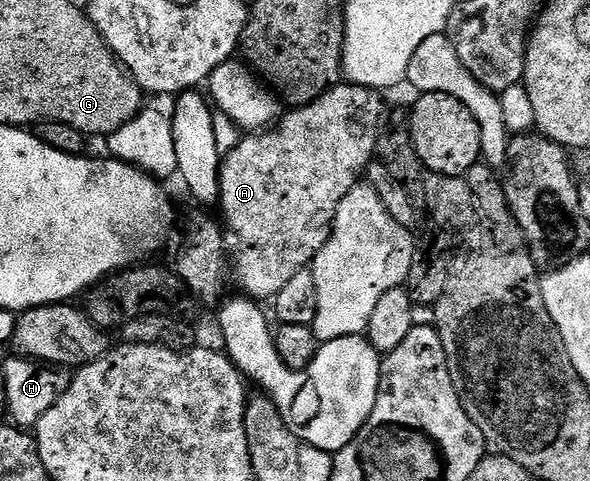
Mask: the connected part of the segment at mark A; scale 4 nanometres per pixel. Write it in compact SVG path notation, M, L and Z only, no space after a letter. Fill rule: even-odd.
M344 81L332 87L322 97L318 97L313 103L307 103L304 107L289 110L275 124L274 129L264 129L259 133L248 133L240 140L240 144L230 154L223 156L220 165L220 202L219 210L224 210L224 219L228 222L230 230L236 234L236 243L240 248L236 251L236 283L241 287L243 294L249 299L257 301L275 300L276 295L287 283L294 278L294 273L305 270L315 259L317 253L328 244L332 235L332 223L336 220L338 205L365 178L368 166L376 159L376 142L382 130L382 120L385 118L384 103L381 96L370 87L354 87Z

